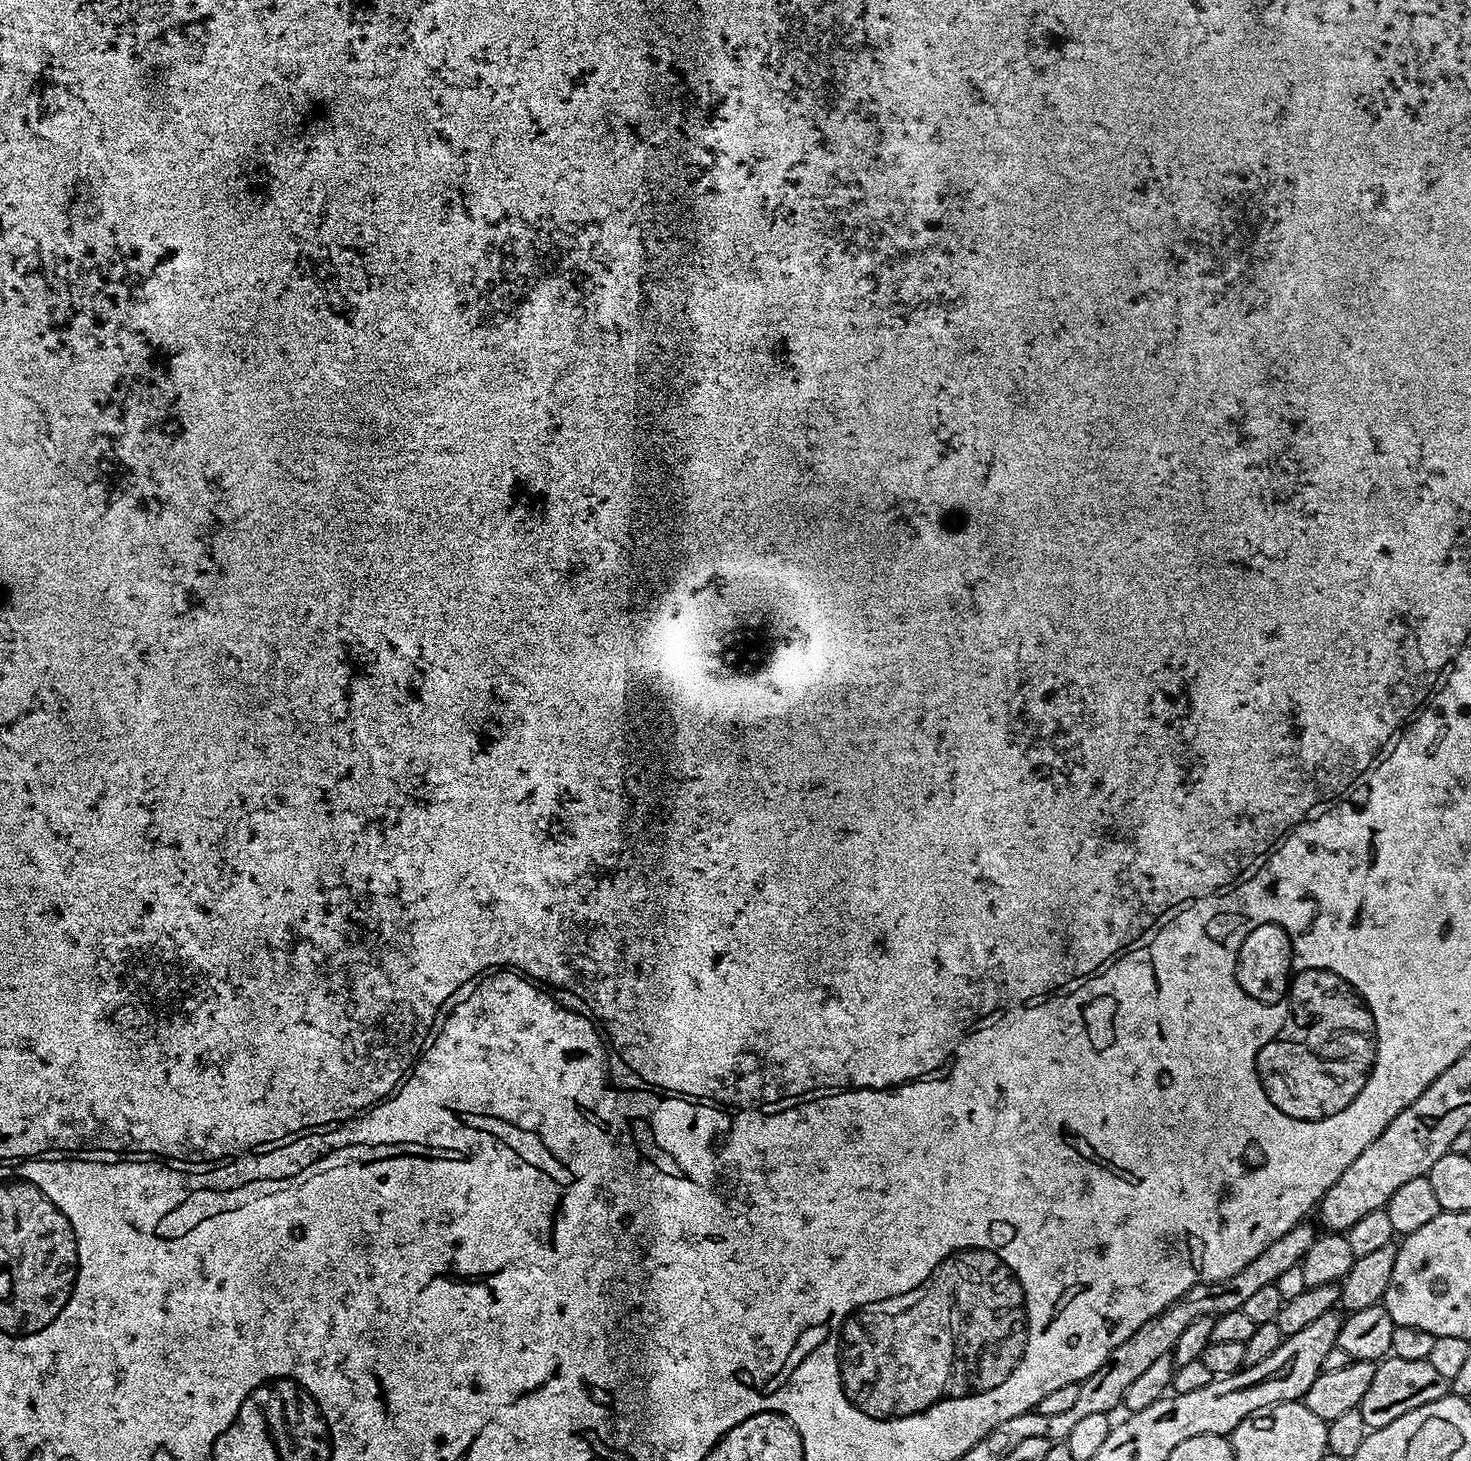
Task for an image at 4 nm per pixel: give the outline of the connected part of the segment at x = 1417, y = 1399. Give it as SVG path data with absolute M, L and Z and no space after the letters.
M1389 1355L1376 1364L1374 1382L1370 1382L1370 1390L1366 1390L1359 1410L1366 1426L1371 1430L1386 1426L1394 1422L1394 1418L1418 1406L1426 1406L1426 1402L1434 1402L1449 1395L1449 1392L1450 1381L1442 1378L1442 1374L1438 1374L1438 1370L1434 1370L1434 1366L1430 1366L1427 1360L1410 1362L1406 1358Z

